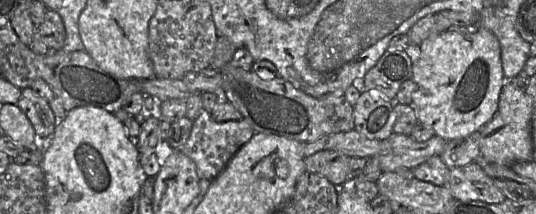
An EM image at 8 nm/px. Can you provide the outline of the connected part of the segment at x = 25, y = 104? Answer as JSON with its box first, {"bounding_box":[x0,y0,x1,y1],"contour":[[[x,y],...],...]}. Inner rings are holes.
{"bounding_box":[16,89,57,140],"contour":[[[22,89],[21,97],[16,104],[28,117],[39,140],[50,140],[57,120],[49,103],[33,89]]]}

